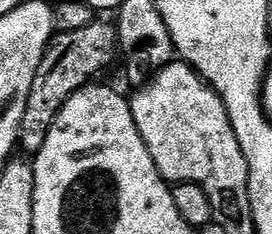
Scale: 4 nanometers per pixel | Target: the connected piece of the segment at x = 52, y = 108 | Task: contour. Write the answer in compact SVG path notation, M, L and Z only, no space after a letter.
M93 19L89 25L79 31L69 33L56 33L52 38L52 44L48 46L46 55L42 59L42 67L38 67L38 75L34 75L34 87L30 87L30 99L26 102L26 115L22 115L22 127L18 142L21 150L25 149L29 155L35 155L42 151L42 143L46 143L46 135L50 135L50 127L54 127L54 119L58 111L72 96L86 85L91 85L97 80L96 77L111 61L112 56L118 53L118 36L116 26L111 20L100 21Z

